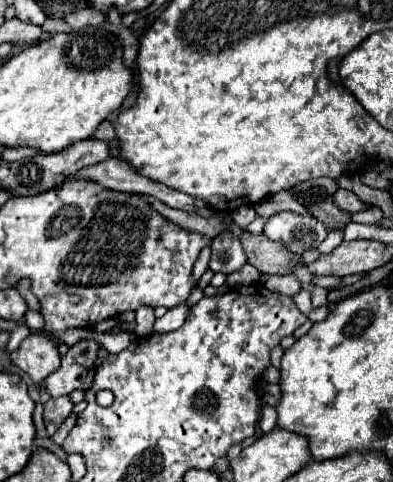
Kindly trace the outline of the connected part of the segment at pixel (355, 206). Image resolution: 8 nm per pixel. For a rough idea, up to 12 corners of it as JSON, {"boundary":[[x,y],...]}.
{"boundary":[[336,191],[334,203],[348,213],[360,213],[370,207],[356,193]]}

